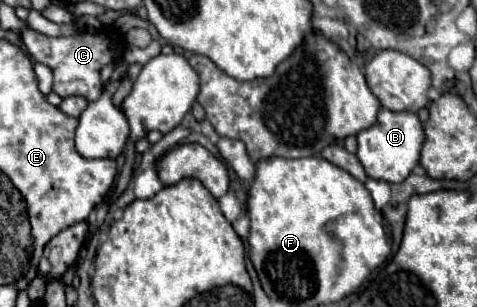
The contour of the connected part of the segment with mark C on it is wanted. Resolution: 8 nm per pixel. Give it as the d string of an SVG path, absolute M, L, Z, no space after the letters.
M23 30L21 40L29 52L29 56L51 68L53 72L53 92L59 94L61 98L67 96L83 96L87 102L93 102L101 96L103 86L99 78L99 70L111 62L123 52L123 44L119 42L117 32L77 32L71 36L41 36L39 32L33 30Z

